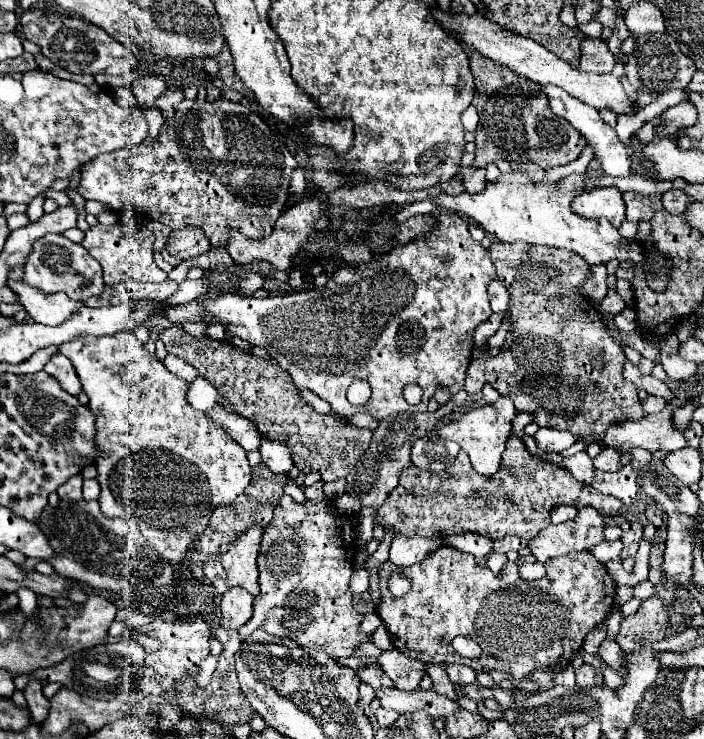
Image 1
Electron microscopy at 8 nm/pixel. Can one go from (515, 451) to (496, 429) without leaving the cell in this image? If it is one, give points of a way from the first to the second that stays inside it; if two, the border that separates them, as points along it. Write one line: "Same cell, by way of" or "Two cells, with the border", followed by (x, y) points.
Two cells, with the border (461, 450), (468, 454), (474, 469), (478, 473), (492, 476), (500, 468), (501, 456), (506, 448), (507, 440), (514, 433)

